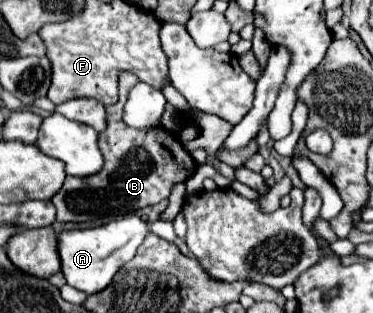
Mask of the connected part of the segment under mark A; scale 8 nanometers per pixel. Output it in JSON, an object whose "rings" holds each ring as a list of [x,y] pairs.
{"rings":[[[128,214],[122,218],[110,221],[106,225],[88,229],[74,229],[60,233],[58,237],[58,251],[62,257],[62,271],[66,275],[68,285],[94,295],[106,289],[118,269],[136,255],[136,249],[144,241],[146,233],[156,233],[166,241],[175,241],[173,223],[170,221],[156,221],[148,225],[136,215]]]}

